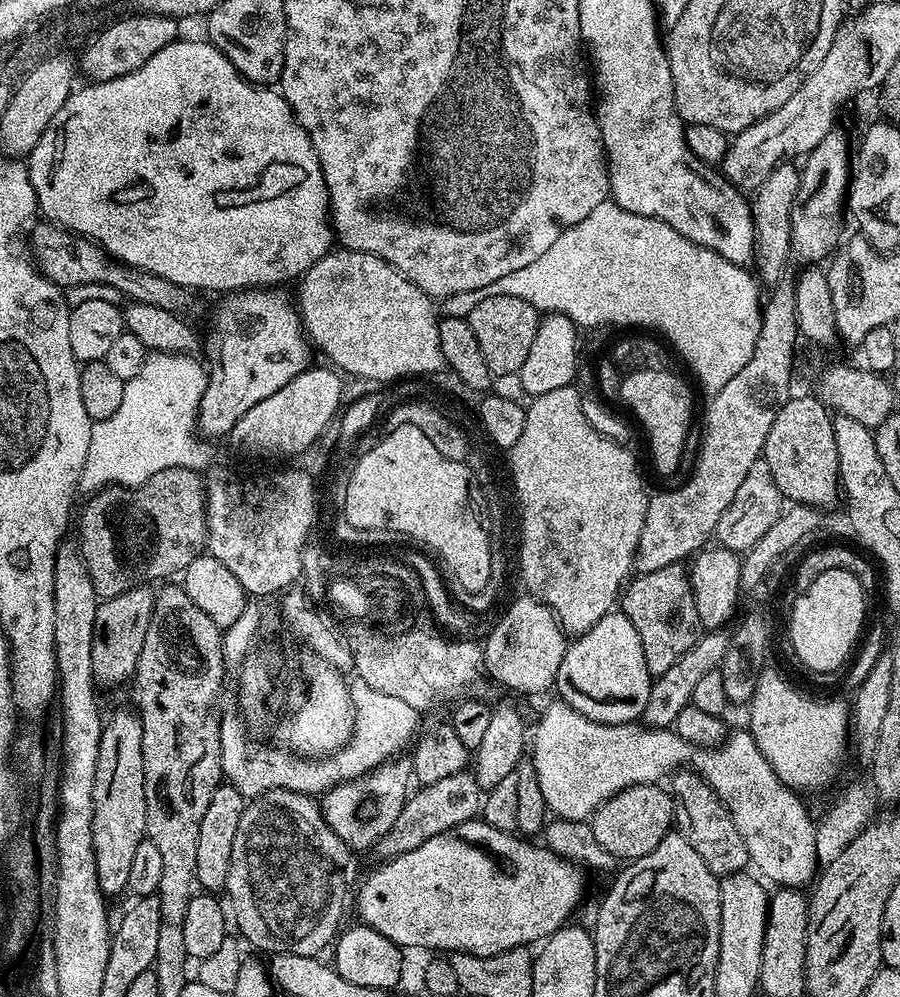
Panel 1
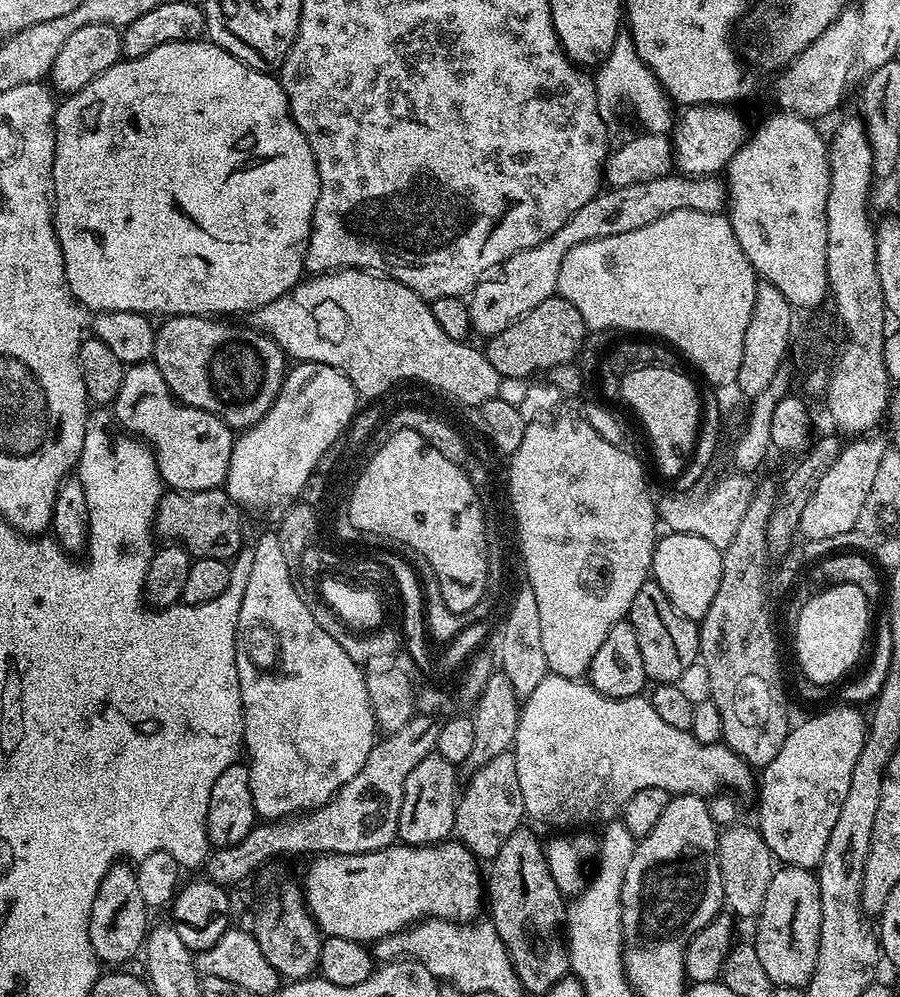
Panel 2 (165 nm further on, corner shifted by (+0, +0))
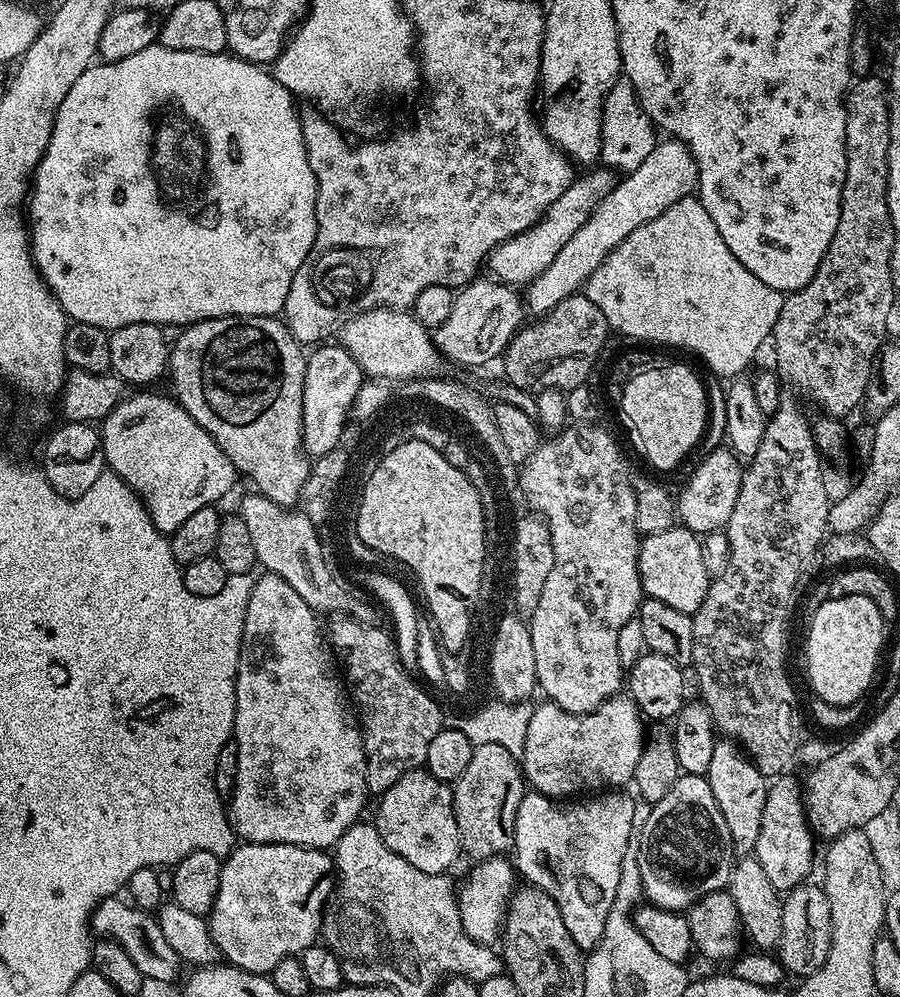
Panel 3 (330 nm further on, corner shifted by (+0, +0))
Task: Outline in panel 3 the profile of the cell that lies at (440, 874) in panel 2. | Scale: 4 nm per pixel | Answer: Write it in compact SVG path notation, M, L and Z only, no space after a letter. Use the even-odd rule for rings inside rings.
M241 843L220 865L218 894L207 928L219 955L233 968L270 974L284 956L299 957L317 943L324 905L334 891L334 860L323 848Z

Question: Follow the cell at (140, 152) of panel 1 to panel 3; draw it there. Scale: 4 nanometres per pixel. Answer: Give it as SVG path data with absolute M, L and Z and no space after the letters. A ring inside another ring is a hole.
M153 46L146 50L138 50L138 54L130 54L130 58L96 62L91 68L87 68L82 74L82 78L78 78L78 82L74 82L74 86L70 86L70 94L66 94L66 98L58 110L48 148L44 151L44 156L40 159L40 164L36 167L30 181L30 199L26 204L26 216L30 221L32 260L40 272L40 277L48 283L48 289L56 295L56 301L62 306L69 321L115 330L131 324L154 324L157 326L180 324L179 326L187 326L196 324L199 320L213 320L223 316L276 316L283 313L286 294L290 294L290 282L294 282L294 274L298 274L298 266L302 266L302 262L306 262L306 254L310 254L310 246L314 246L316 237L316 179L314 170L310 170L310 162L306 158L306 146L300 129L298 108L295 108L292 103L294 103L292 93L286 90L286 86L282 86L282 82L276 80L275 75L267 67L251 64L249 60L231 55L227 51L191 52L190 50L170 50Z

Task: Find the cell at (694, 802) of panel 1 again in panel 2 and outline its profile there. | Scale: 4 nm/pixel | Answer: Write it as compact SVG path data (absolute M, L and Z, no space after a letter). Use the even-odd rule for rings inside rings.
M742 822L725 827L716 841L716 857L720 863L724 904L727 911L736 918L759 916L762 902L766 902L766 890L770 886L770 878L774 871L772 851L766 846L759 831L755 827L747 828Z

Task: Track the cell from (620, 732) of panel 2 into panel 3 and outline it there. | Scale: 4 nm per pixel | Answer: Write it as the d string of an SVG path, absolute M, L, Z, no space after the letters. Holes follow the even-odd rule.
M627 694L611 696L593 712L563 712L557 704L543 702L532 710L530 726L526 730L522 771L525 781L535 791L553 798L576 798L581 794L596 794L601 790L616 790L636 775L638 758L646 743L645 721L640 708Z

